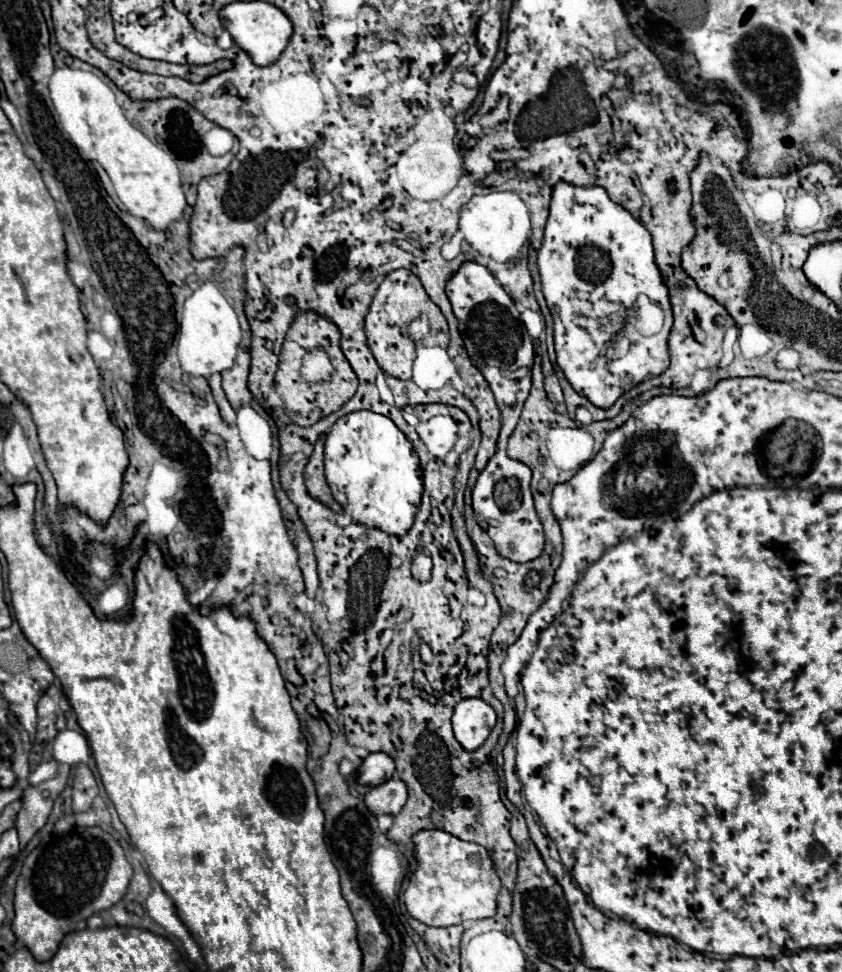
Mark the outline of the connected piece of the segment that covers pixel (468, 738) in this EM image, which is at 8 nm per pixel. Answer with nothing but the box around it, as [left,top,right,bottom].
[452,698,496,752]

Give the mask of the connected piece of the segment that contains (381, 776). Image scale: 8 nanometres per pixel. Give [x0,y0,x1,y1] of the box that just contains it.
[358,752,394,786]

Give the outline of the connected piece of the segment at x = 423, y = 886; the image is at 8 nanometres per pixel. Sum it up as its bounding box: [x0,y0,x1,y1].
[404,830,500,926]

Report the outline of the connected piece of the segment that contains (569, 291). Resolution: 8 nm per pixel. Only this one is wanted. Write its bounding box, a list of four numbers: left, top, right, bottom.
[538,182,672,408]

